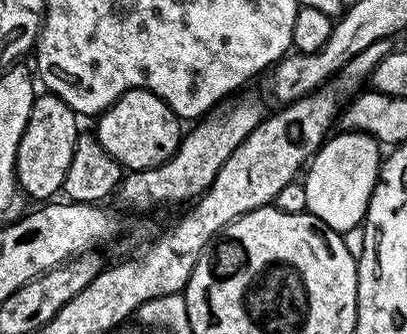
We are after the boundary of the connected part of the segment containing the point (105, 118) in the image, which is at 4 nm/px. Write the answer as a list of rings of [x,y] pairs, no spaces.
[[[127,90],[119,100],[95,119],[96,139],[120,162],[121,167],[133,170],[149,170],[169,162],[180,147],[181,119],[157,94],[149,90]]]

